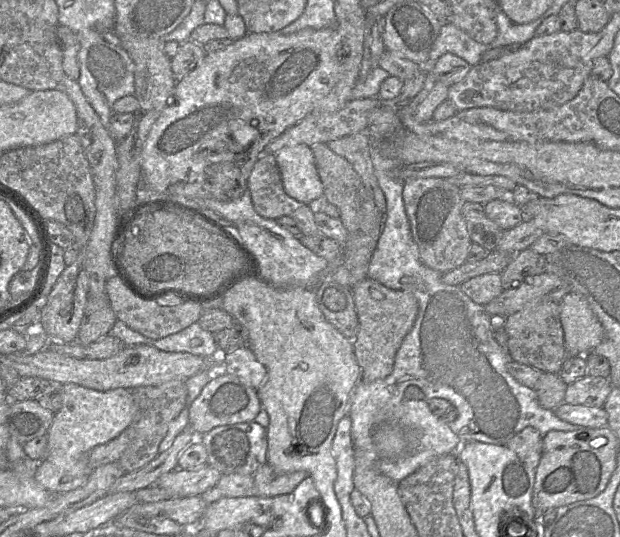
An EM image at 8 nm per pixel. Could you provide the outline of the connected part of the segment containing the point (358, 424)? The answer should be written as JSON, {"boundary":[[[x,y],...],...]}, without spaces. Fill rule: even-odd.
{"boundary":[[[372,145],[371,161],[378,185],[386,199],[386,212],[382,231],[369,263],[367,277],[390,289],[412,293],[419,308],[412,329],[405,336],[396,353],[391,374],[370,383],[359,381],[354,388],[348,415],[352,422],[351,438],[357,454],[375,462],[382,474],[398,484],[433,458],[455,453],[462,442],[479,441],[506,445],[512,437],[526,427],[537,429],[542,438],[552,430],[579,430],[582,426],[565,422],[559,419],[554,411],[543,408],[538,402],[536,392],[521,385],[512,377],[507,369],[510,361],[508,352],[502,349],[495,339],[496,320],[486,312],[484,306],[473,302],[464,294],[460,285],[452,286],[443,283],[444,273],[433,270],[421,262],[405,211],[402,195],[404,182],[398,178],[398,166],[407,164],[383,157],[376,148],[372,148]],[[435,398],[446,399],[456,408],[458,415],[454,421],[447,424],[431,412],[429,401]],[[388,421],[396,422],[411,433],[409,452],[396,459],[379,458],[373,442],[374,429]]]}

